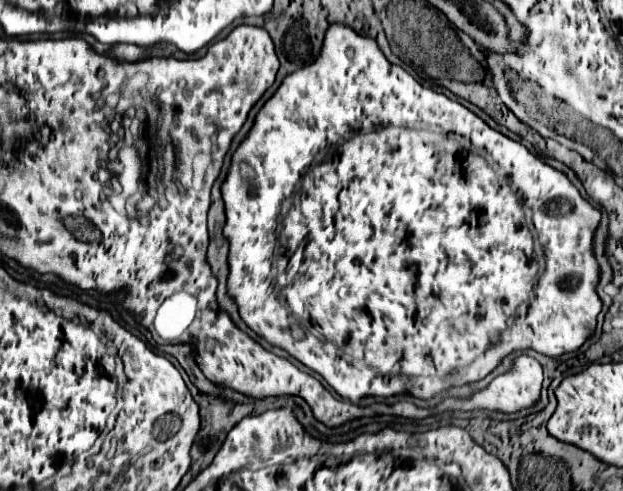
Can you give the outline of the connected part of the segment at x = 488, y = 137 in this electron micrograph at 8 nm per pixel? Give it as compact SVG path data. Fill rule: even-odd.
M331 24L329 28L327 28L327 32L325 32L325 40L323 40L323 46L321 46L321 52L319 52L319 56L315 58L315 62L313 64L309 64L309 66L303 66L303 68L299 68L297 72L293 72L293 74L289 74L289 76L285 76L283 78L283 82L281 82L281 86L277 88L277 92L263 104L263 108L259 110L259 114L255 116L255 122L253 122L253 126L251 126L251 130L249 130L249 134L241 140L241 144L239 144L239 148L233 152L233 156L231 156L231 166L229 166L229 172L227 172L227 178L225 178L225 182L221 184L221 198L223 198L223 204L225 204L225 226L223 226L223 236L229 240L229 256L227 256L227 264L229 264L229 274L227 274L227 294L235 300L235 304L237 304L237 310L239 310L239 316L241 316L241 320L257 334L257 336L261 336L261 338L265 338L271 346L279 346L279 348L283 348L289 356L293 356L295 360L299 360L301 364L305 364L307 368L311 368L313 372L317 372L317 374L321 374L321 378L341 396L341 398L345 398L345 400L351 400L351 402L355 402L355 400L359 400L359 398L365 398L365 396L385 396L385 398L389 398L389 396L395 396L395 394L401 394L401 392L409 392L409 394L413 394L413 396L417 396L417 398L421 398L421 400L429 400L429 398L433 398L433 396L437 396L437 394L441 394L441 390L447 390L447 388L451 388L451 386L463 386L463 384L473 384L473 382L479 382L479 380L483 380L489 372L493 372L499 364L501 364L501 360L505 358L505 356L509 356L513 350L535 350L535 352L539 352L539 354L545 354L545 356L561 356L561 354L567 354L567 352L573 352L573 350L577 350L577 348L581 348L583 346L583 342L595 332L595 324L597 324L597 316L599 316L599 312L601 312L601 308L603 308L603 302L601 302L601 298L597 296L597 284L599 284L599 264L597 264L597 260L595 260L595 254L593 254L593 234L595 234L595 230L597 230L597 226L599 226L599 220L601 220L601 212L597 210L597 208L593 208L585 198L581 198L581 194L579 194L579 190L569 182L569 178L563 174L563 172L559 172L559 170L555 170L555 168L551 168L551 166L547 166L545 162L541 162L539 158L535 158L525 146L521 146L519 142L515 142L508 138L507 136L503 136L501 132L497 132L497 130L491 130L479 116L475 116L473 112L469 112L465 106L461 106L459 102L455 102L455 100L449 100L445 94L439 94L439 92L433 92L433 90L429 90L429 88L423 88L413 76L409 76L403 68L399 68L399 66L395 66L395 64L391 64L385 56L383 56L383 52L379 50L379 46L371 40L371 38L367 38L367 36L359 36L359 34L355 34L353 32L353 28L347 28L345 24ZM349 130L357 130L359 134L353 134L351 138L347 138L349 136ZM467 136L475 146L481 146L480 149L477 150L470 143L470 141L465 138ZM325 148L325 152L321 152L323 154L323 160L319 160L319 164L317 164L317 160L313 160L315 158L315 154L319 152L319 150L323 150ZM239 162L247 162L247 164L251 164L253 166L253 170L257 172L257 178L255 178L255 182L247 182L247 180L243 180L243 178L239 178ZM299 176L301 176L301 190L293 196L293 208L285 214L283 218L283 233L284 237L288 237L287 240L287 265L282 264L277 260L274 265L275 279L273 280L273 286L277 288L277 292L279 292L279 300L275 300L275 292L271 292L271 284L267 284L267 276L271 276L271 267L273 262L273 252L275 247L278 245L278 236L275 232L275 222L277 222L277 214L279 214L279 204L281 204L281 200L285 198L285 196L291 196L291 192L293 192L293 188L297 186L297 182L299 182ZM521 304L526 304L527 309L529 305L529 310L527 310L527 314L525 314L525 318L513 318L515 316L515 310L521 306ZM295 330L299 330L301 332L301 336L299 338L295 338L297 334L295 334ZM395 376L401 376L401 378L405 378L403 380L403 384L393 384L393 378Z

